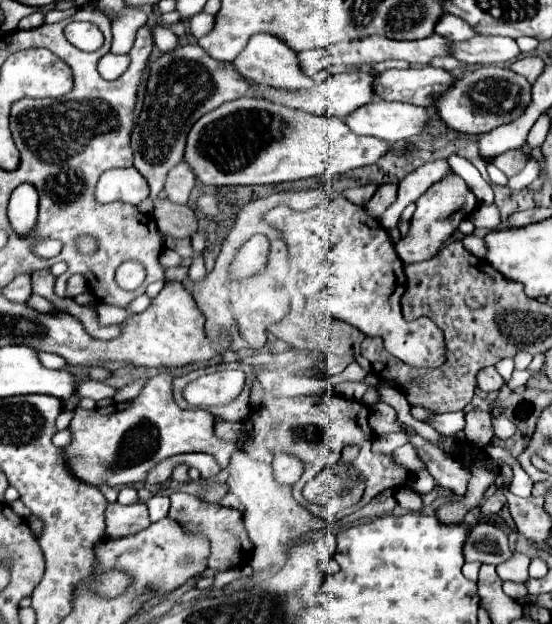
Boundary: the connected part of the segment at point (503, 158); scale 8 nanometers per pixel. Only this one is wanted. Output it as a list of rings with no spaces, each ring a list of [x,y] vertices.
[[[516,148],[516,150],[508,150],[508,152],[500,154],[500,156],[496,156],[496,158],[492,160],[492,164],[510,178],[510,176],[518,174],[518,172],[524,168],[526,158],[524,158],[524,152],[522,152],[520,148]]]

